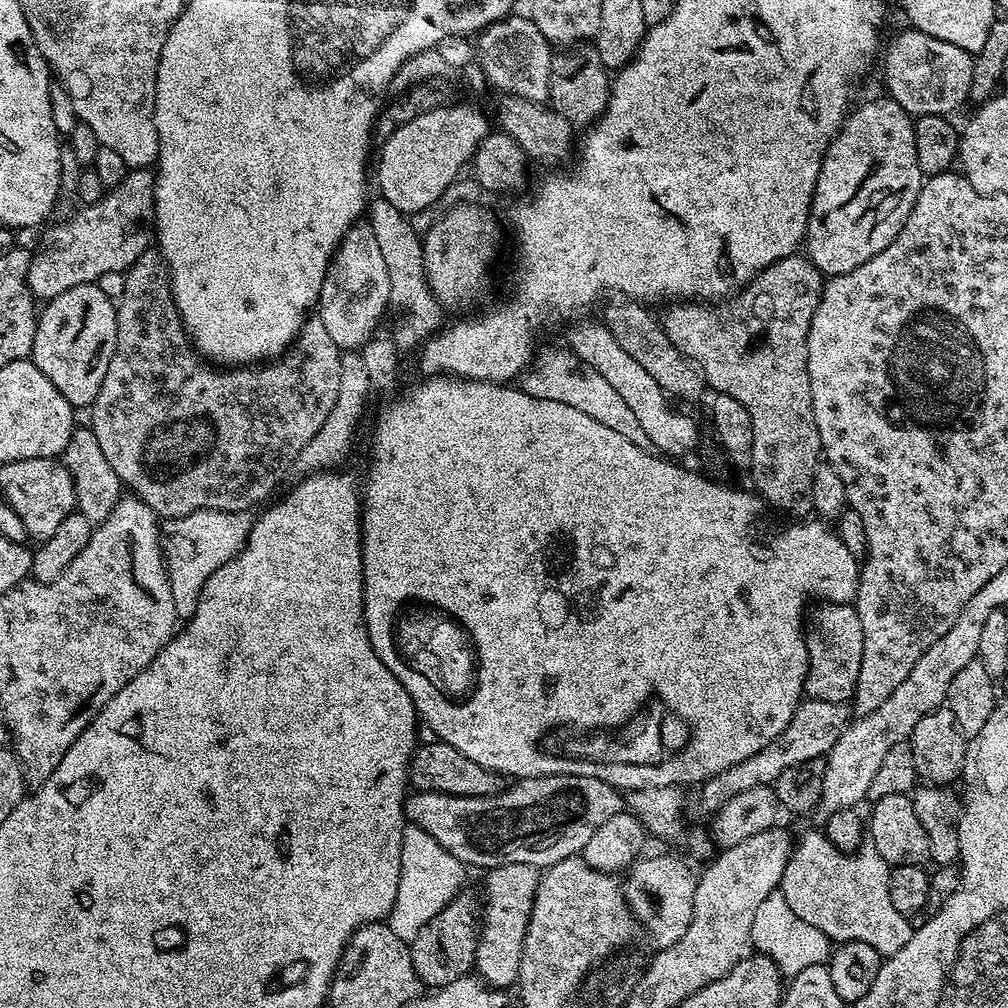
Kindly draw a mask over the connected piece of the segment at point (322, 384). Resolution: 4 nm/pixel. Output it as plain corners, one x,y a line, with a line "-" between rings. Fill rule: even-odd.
149,250
143,252
133,264
128,267
128,271
124,273
125,286
119,299
115,301
116,306
116,345
114,346
114,358
110,358
110,366
106,366
106,378
102,378
102,387
98,390
98,398
94,398
94,402
90,405
90,413
92,412
92,421
90,427
94,438
98,438
98,446
102,446
102,454
106,454
106,462
110,462
110,466
114,466
114,474
118,474
121,485
125,489
131,490
135,495
139,496
142,502
146,502
146,506
150,506
150,510
156,512
157,517
173,520
174,518
182,518
186,514
194,514
198,510
226,510
227,512
248,512
252,510
255,504
263,505
269,499
268,495
275,490
280,484
280,479
284,476
284,471
291,464
295,465
300,458
300,452
306,446
306,442
310,442
310,438
314,438
314,434
318,434
318,430
322,430
322,422
326,422
326,418
330,416
330,410
334,410
334,402
338,402
338,386
342,382
342,362
344,361
342,349
334,342
334,338
330,338
330,334
326,331
326,326
322,326
322,322
318,318
309,318
304,322
304,329
296,335
295,340
289,344
288,349
274,360
261,362
255,366
209,366
202,359
199,352
192,347
192,341
188,338
188,332
184,328
184,323
180,320
180,314
176,310
176,304
172,301
172,286
168,279
168,267
164,265
164,257
159,251

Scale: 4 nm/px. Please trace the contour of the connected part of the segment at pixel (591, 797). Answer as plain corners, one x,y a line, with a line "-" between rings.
554,774
553,776
543,776
542,778
516,780
509,783
505,791
493,796
455,796
454,794
442,794
441,792
413,791
404,801
404,815
408,824
417,824
419,828
433,835
438,842
442,842
442,846
446,846
446,850
450,850
450,854
454,854
454,858
458,858
466,866
472,867
473,864
476,868
491,870
503,864
529,864
531,868
543,870
562,862
566,858
583,853
586,842
590,842
590,838
596,833
598,826
603,826
608,819
614,818
614,814
621,812
625,804
625,797
604,780
594,777
575,776
574,774

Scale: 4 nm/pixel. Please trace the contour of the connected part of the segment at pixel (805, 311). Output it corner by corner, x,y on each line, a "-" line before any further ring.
793,254
764,268
735,294
715,302
672,302
662,315
666,338
691,360
713,393
721,392
742,402
754,426
751,487
765,505
792,512
809,499
814,470
822,462
820,431
814,422
808,373
808,331
826,283
825,277
804,254

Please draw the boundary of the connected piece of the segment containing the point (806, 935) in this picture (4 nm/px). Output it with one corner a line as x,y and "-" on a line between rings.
774,891
760,905
754,913
754,926
750,926
751,947
757,953
768,956
778,966
781,977
791,978
798,975
806,966
824,964
830,956
830,941
826,934
814,930
814,926
802,922
794,910
786,903
781,892

